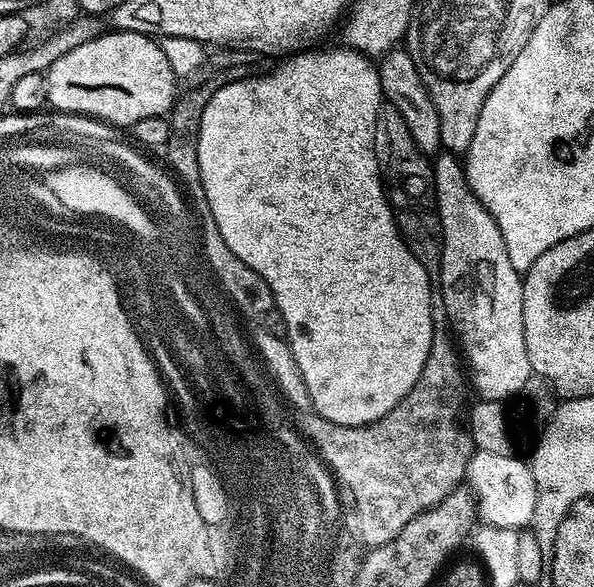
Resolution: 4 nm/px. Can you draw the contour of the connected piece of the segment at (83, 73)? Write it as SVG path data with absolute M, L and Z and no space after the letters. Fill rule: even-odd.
M108 32L50 66L48 104L62 113L84 114L114 127L132 127L148 116L165 117L174 103L175 76L160 44L141 33Z

